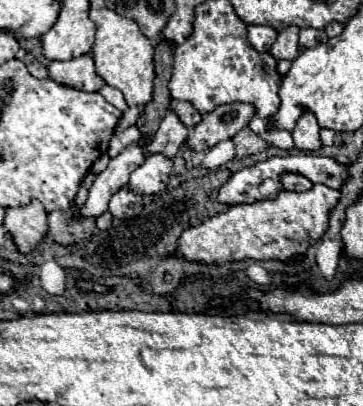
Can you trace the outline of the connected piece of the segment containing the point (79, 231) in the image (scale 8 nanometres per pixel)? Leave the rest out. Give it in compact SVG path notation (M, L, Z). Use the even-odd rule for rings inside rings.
M90 171L84 177L74 203L64 211L52 211L48 215L48 231L54 237L54 241L62 245L74 245L92 237L92 231L96 227L96 217L82 217L80 207L86 205L86 197L94 179L96 179L96 173Z

